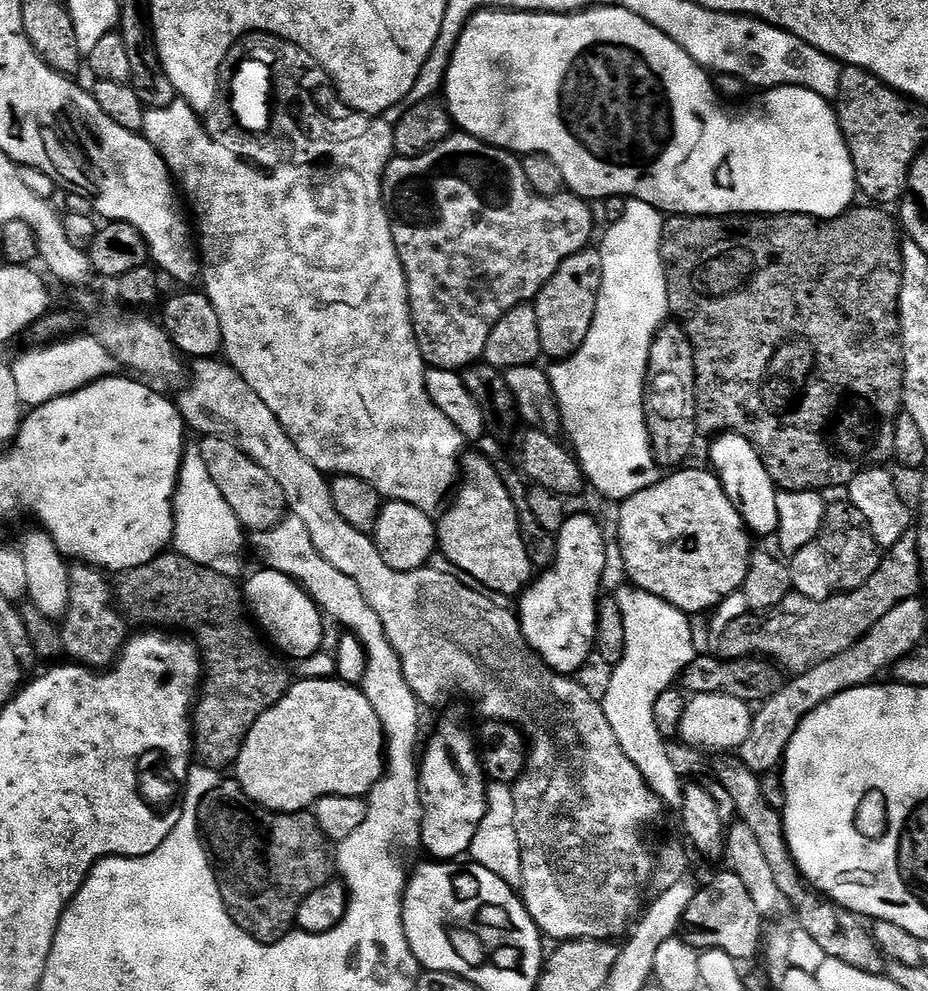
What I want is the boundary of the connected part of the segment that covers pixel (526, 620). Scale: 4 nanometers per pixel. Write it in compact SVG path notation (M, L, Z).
M569 515L555 542L556 550L551 565L543 569L519 597L518 619L526 642L540 655L541 660L555 672L572 676L587 662L588 655L594 652L598 601L601 599L600 579L608 568L608 548L604 545L604 532L592 516Z

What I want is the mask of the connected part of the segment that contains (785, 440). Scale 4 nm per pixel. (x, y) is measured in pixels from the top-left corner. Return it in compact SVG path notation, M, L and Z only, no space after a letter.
M853 206L832 220L820 220L817 216L803 216L787 212L781 216L674 216L669 215L664 221L664 233L660 239L660 257L664 263L666 286L668 287L668 311L679 323L684 325L684 333L690 338L694 350L696 367L696 427L701 433L723 434L736 432L746 438L758 450L770 478L777 489L786 492L814 492L824 488L843 489L852 479L869 466L884 466L894 456L894 426L899 418L904 402L904 345L900 343L900 291L904 281L904 254L902 251L902 232L897 221L887 216L880 206L859 208Z

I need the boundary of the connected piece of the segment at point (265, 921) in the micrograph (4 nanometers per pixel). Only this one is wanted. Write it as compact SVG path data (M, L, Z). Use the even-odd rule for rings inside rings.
M228 778L228 780L223 780L221 779L215 786L209 787L199 797L199 800L201 800L200 812L198 811L198 835L204 841L205 849L211 859L212 869L216 872L216 884L220 888L220 898L224 901L224 906L230 914L230 918L234 918L234 922L240 929L246 934L250 934L255 940L260 940L263 944L277 944L282 937L289 935L293 931L298 906L302 906L306 894L310 894L313 890L318 890L318 886L326 886L326 882L330 882L337 875L338 869L334 848L328 836L322 834L315 815L311 811L271 812L270 809L262 808L259 804L254 803L253 800L249 800L248 795L240 789L240 785L236 783L235 779Z

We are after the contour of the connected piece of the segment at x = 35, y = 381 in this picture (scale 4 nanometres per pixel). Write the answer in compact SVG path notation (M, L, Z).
M80 335L57 340L47 346L33 347L33 352L24 352L17 360L11 361L21 405L29 409L39 408L41 404L60 396L69 396L72 392L82 390L87 384L93 384L117 371L116 359L101 346L99 339L92 337L91 340L88 336Z

